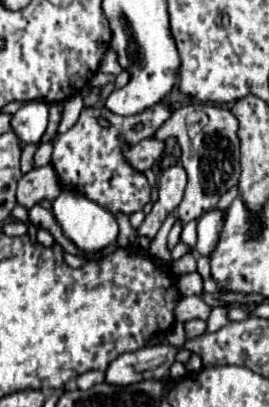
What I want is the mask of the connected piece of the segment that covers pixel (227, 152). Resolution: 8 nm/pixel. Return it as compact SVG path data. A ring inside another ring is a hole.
M186 105L180 107L172 113L172 117L156 131L156 139L168 139L174 137L182 149L182 167L188 173L188 185L184 199L178 207L178 219L182 225L186 225L192 219L202 217L206 211L214 209L220 195L226 193L230 187L238 183L240 177L240 147L238 147L238 137L236 137L238 121L226 107L218 105ZM190 113L204 113L208 117L208 123L202 127L200 135L190 133L186 117Z

